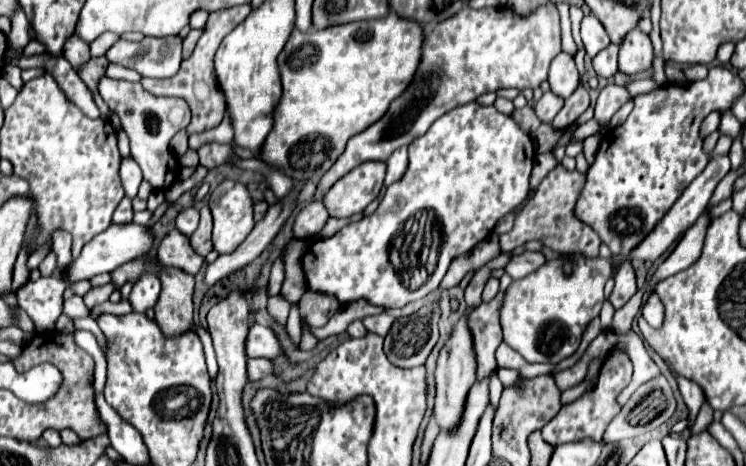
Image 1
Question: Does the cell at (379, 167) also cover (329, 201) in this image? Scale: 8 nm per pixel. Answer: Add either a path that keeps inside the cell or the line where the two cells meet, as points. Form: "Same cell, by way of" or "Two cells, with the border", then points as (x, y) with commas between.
Same cell, by way of (345, 195)

